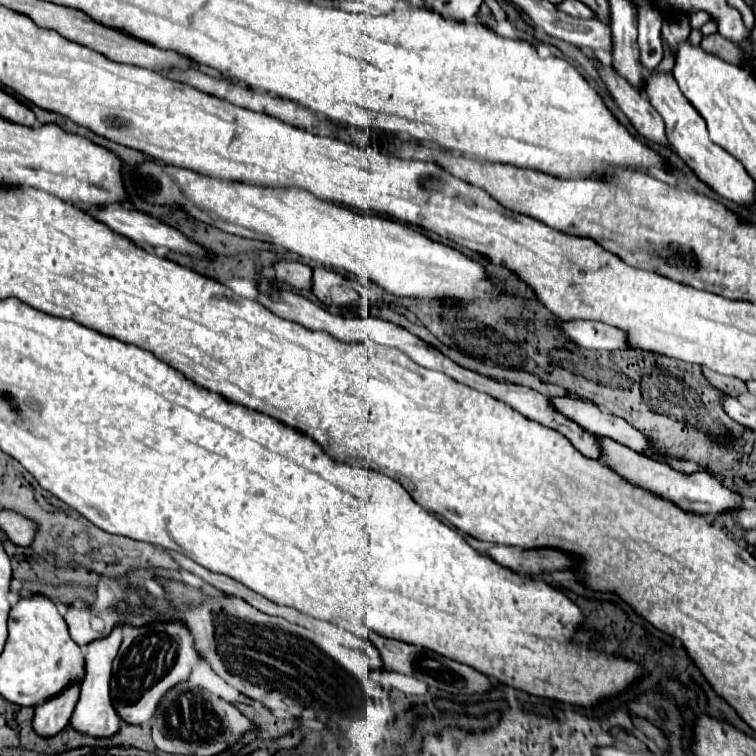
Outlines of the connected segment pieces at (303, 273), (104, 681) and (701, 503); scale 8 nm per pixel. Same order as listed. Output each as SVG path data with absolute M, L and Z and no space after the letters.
M293 260L275 262L275 272L279 282L287 282L293 288L309 288L311 286L311 268Z
M117 626L107 638L95 640L85 648L85 662L87 662L87 674L85 680L81 684L81 696L77 702L77 708L71 716L71 728L93 736L93 738L111 738L121 730L121 720L115 712L115 708L111 706L111 698L109 698L109 678L111 678L111 664L113 658L117 656L119 644L123 638L123 626Z
M599 438L599 444L603 446L603 456L601 462L607 464L609 468L617 470L623 478L627 478L629 482L633 482L635 486L647 488L663 498L669 498L671 502L675 502L677 506L681 506L687 512L695 512L695 514L723 514L723 512L735 512L741 508L743 498L741 494L725 488L717 478L713 478L711 474L679 474L675 470L671 470L669 466L649 460L633 450L629 450L627 446L621 446L617 442L613 442L611 438Z

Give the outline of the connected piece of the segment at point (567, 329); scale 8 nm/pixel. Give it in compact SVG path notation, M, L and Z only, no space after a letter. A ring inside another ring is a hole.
M561 322L561 330L573 342L593 350L629 350L621 330L601 322Z

